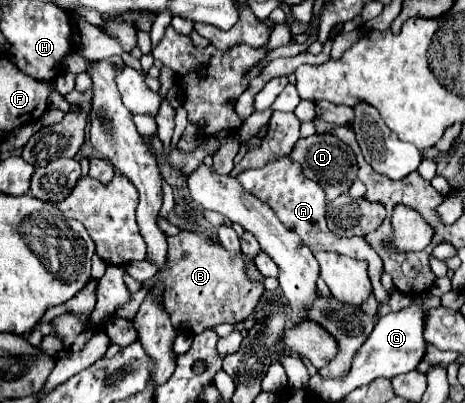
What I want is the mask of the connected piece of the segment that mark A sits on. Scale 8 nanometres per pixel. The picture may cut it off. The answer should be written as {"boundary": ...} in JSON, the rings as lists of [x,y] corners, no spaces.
{"boundary":[[[286,156],[284,160],[276,160],[276,164],[264,166],[260,170],[246,170],[242,174],[238,174],[238,182],[254,196],[258,196],[262,202],[270,204],[270,208],[276,212],[276,216],[282,220],[282,224],[286,224],[292,232],[296,232],[302,242],[312,248],[312,252],[318,250],[330,250],[330,252],[338,252],[338,254],[346,254],[352,256],[356,260],[366,260],[368,262],[368,276],[372,282],[372,290],[378,298],[378,302],[384,302],[388,292],[382,288],[380,276],[384,272],[382,268],[382,258],[368,246],[368,242],[364,238],[340,238],[336,234],[332,234],[326,226],[326,198],[324,192],[318,184],[304,180],[302,170]]]}

